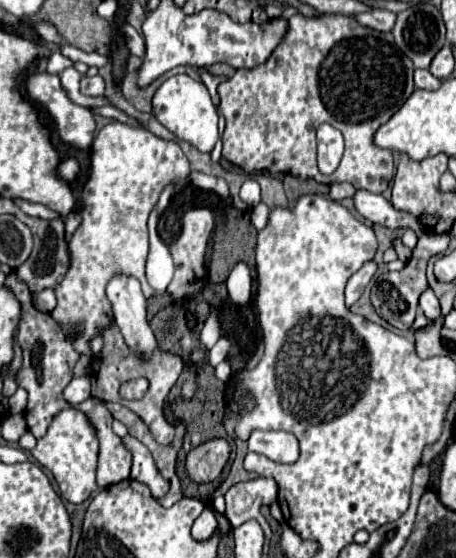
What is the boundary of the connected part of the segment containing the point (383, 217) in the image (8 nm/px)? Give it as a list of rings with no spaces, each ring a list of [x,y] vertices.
[[[359,189],[353,197],[355,201],[355,209],[359,215],[363,215],[367,221],[371,221],[373,225],[385,225],[391,229],[397,227],[409,227],[413,229],[417,235],[423,235],[423,225],[419,223],[419,219],[415,219],[411,213],[405,211],[397,211],[383,195]]]

